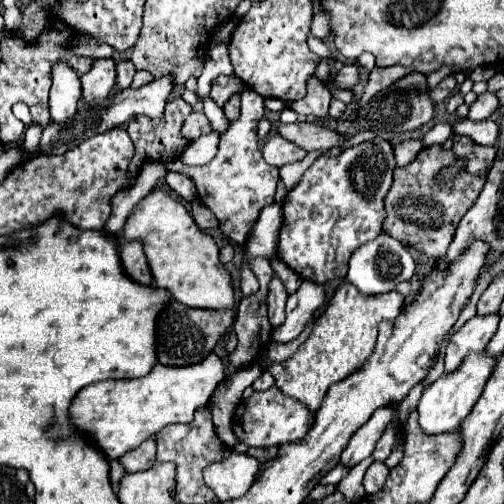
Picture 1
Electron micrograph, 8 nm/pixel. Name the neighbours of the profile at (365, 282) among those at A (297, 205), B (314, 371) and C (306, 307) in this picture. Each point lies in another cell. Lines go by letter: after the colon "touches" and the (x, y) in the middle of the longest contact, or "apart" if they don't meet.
A: touches (355, 250)
B: touches (367, 294)
C: apart

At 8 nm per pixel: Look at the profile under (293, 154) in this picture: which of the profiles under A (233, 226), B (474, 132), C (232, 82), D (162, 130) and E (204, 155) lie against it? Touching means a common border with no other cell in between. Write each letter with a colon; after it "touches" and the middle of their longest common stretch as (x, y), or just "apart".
A: touches (267, 162)
B: apart
C: apart
D: apart
E: apart

